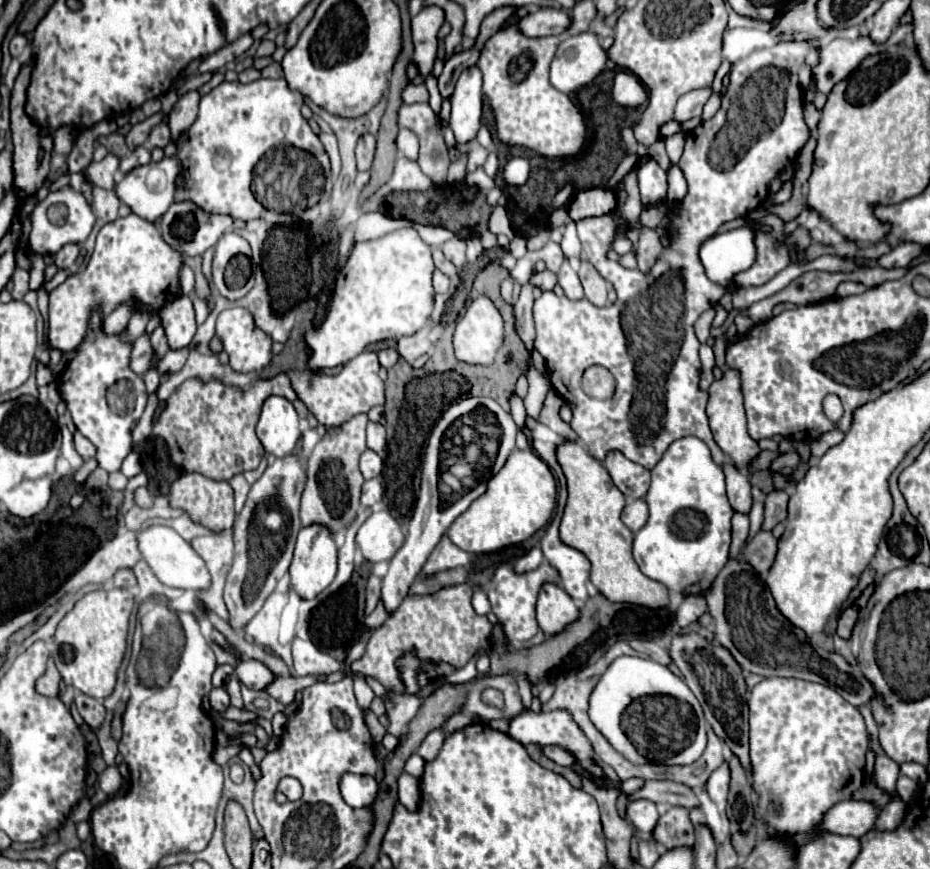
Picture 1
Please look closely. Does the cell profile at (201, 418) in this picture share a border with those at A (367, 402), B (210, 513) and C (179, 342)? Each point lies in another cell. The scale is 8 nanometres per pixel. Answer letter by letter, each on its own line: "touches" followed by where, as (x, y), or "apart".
A: touches (291, 385)
B: touches (205, 476)
C: apart

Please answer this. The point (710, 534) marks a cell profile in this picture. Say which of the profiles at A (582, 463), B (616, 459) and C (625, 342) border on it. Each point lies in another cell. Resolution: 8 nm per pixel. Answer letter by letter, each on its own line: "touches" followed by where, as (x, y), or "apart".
A: touches (643, 572)
B: touches (649, 483)
C: touches (687, 436)

